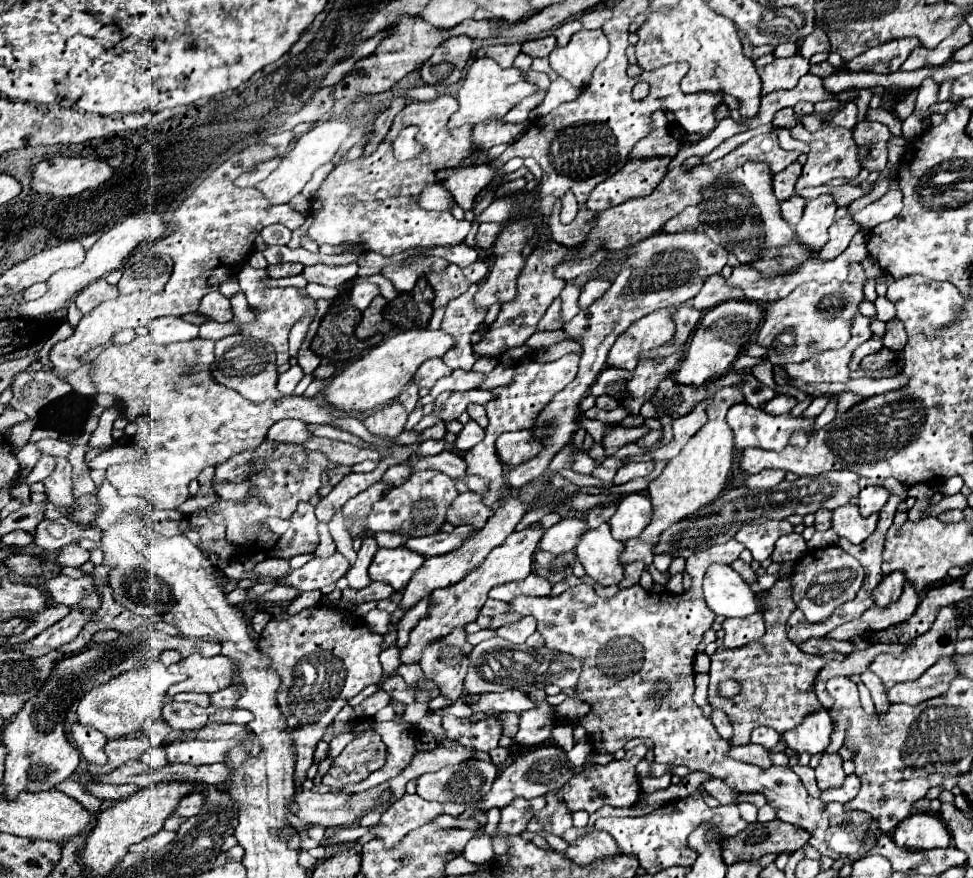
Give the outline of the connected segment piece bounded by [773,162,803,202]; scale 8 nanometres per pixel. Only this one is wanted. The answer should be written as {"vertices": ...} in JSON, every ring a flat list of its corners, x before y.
{"vertices":[[793,162,789,164,783,172,775,174,773,176,773,192,777,196,777,200,787,200,789,196,793,196,793,186,797,182,797,178,801,176,801,164,799,162]]}

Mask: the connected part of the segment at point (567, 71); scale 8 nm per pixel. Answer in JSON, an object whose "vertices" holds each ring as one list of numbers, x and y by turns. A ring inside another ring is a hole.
{"vertices":[[579,30,571,36,569,44,555,48,549,54,551,68,573,86,583,88,595,70,595,66,605,60,609,52,609,40,603,30]]}

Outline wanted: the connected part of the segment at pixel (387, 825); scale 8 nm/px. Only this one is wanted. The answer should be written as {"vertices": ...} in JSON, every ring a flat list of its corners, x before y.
{"vertices":[[405,794,401,800,393,802,387,812,381,816,379,824,383,828,375,830,373,834,391,848,397,840,401,840,409,830,415,830,427,822,431,822,437,814,451,814,457,816,467,808,467,804,453,804,453,802,427,802,417,794]]}

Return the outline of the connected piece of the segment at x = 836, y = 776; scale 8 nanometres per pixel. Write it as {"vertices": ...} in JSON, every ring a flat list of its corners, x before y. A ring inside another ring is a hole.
{"vertices":[[823,754,819,766,815,768,817,786,821,790,831,788,831,786,839,786,845,780,845,772,843,772,841,764,843,764,843,760,839,754]]}

